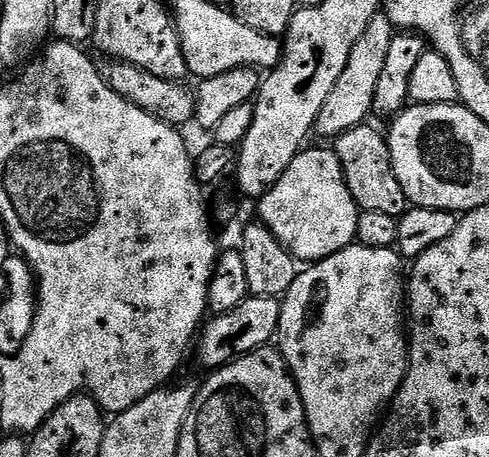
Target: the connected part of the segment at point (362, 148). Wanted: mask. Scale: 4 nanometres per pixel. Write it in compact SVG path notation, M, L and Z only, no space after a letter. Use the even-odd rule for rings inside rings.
M372 124L355 126L334 139L334 149L342 164L342 172L350 188L350 196L354 196L361 211L382 212L399 220L410 209L406 192L402 192L402 184L398 184L398 176L394 176L388 142L381 131L379 134Z

